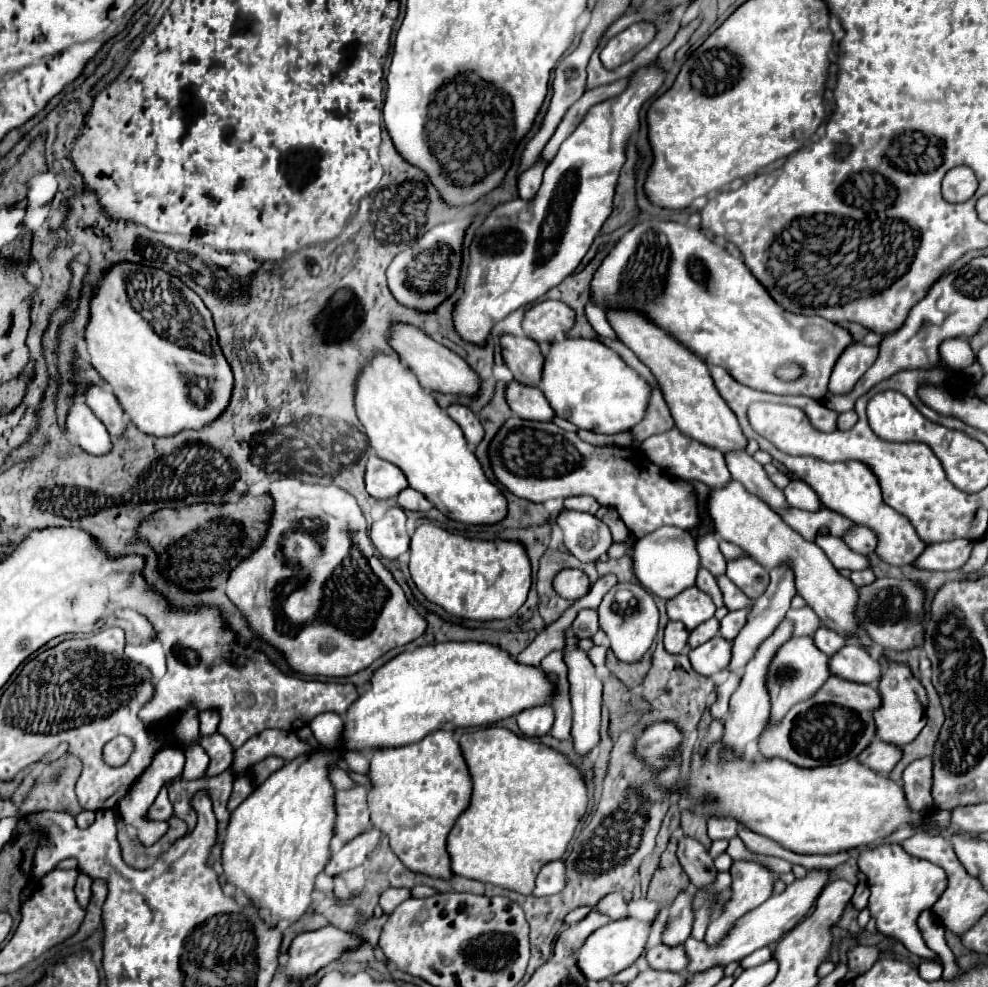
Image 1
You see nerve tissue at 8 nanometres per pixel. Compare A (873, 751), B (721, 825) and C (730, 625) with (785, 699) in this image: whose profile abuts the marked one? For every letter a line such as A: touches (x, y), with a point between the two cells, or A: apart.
A: apart
B: apart
C: apart

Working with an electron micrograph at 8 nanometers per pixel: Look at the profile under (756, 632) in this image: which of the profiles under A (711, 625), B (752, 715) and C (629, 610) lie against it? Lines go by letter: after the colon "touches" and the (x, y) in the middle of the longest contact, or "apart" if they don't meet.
A: apart
B: touches (760, 644)
C: apart

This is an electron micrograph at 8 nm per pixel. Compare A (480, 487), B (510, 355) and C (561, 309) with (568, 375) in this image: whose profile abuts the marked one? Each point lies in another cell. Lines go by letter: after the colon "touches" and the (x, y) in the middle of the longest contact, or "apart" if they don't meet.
A: apart
B: touches (542, 369)
C: touches (556, 340)

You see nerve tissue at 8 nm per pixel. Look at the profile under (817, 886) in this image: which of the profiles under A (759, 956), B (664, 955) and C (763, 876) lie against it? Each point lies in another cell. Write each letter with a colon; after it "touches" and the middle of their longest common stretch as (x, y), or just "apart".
A: touches (753, 951)
B: touches (688, 958)
C: touches (734, 924)

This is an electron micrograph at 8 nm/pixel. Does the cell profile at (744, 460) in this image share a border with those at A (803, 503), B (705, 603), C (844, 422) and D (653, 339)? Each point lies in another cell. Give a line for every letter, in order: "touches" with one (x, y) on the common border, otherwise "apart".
A: touches (786, 498)
B: apart
C: apart
D: touches (734, 451)

